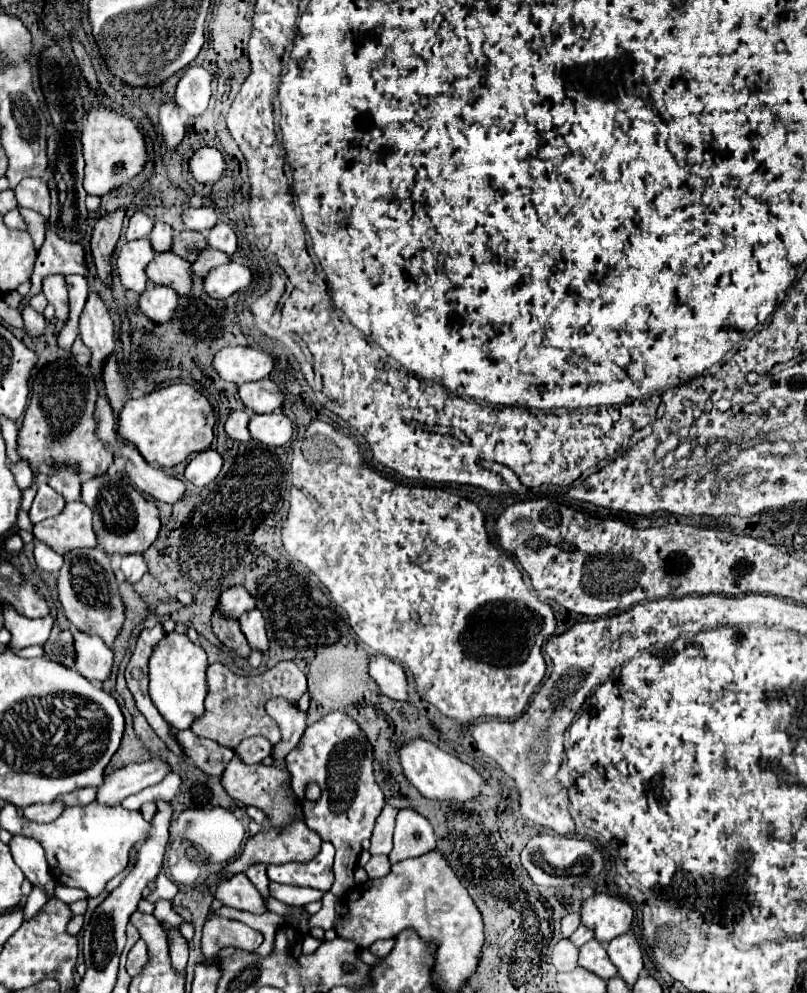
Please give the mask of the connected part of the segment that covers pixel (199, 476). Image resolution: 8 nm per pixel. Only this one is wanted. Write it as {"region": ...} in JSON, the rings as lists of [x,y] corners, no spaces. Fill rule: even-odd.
{"region":[[[204,450],[204,452],[198,452],[190,464],[186,466],[186,480],[192,482],[194,486],[206,486],[210,484],[218,472],[222,468],[222,456],[216,452],[216,450]]]}

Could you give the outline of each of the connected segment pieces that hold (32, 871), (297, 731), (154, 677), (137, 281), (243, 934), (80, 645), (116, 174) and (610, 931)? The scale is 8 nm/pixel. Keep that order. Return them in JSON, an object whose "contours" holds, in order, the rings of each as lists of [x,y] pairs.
{"contours":[[[[16,834],[16,836],[12,836],[8,846],[10,846],[10,852],[12,852],[16,864],[24,872],[24,876],[32,884],[44,888],[50,896],[54,896],[56,880],[52,878],[52,874],[48,870],[48,862],[44,858],[44,848],[40,846],[40,842],[36,842],[30,836]]],[[[270,700],[266,704],[266,712],[276,720],[276,724],[280,726],[282,732],[282,740],[278,744],[272,746],[272,758],[274,758],[274,766],[278,766],[280,770],[286,772],[286,760],[284,756],[296,748],[296,744],[300,742],[304,730],[306,730],[306,714],[302,714],[298,708],[288,706],[288,702],[284,700]]],[[[168,632],[156,646],[150,656],[150,698],[162,718],[178,730],[190,728],[196,716],[204,712],[204,694],[206,694],[206,652],[190,642],[184,634]]],[[[148,238],[126,242],[120,248],[120,252],[116,254],[116,260],[114,260],[114,268],[126,290],[140,294],[146,288],[148,278],[144,274],[144,268],[152,258],[154,258],[154,250],[152,250]]],[[[212,914],[204,924],[202,954],[206,958],[212,958],[226,946],[234,946],[234,948],[252,952],[262,944],[262,940],[264,940],[264,936],[258,930],[248,928],[242,922]]],[[[72,630],[76,664],[74,670],[88,678],[90,682],[102,682],[110,676],[112,650],[98,638],[80,630]]],[[[96,106],[88,112],[86,126],[82,130],[82,154],[84,154],[84,190],[94,196],[104,196],[112,188],[126,184],[132,176],[136,176],[146,164],[146,144],[142,132],[136,124],[116,110],[106,106]]],[[[594,894],[590,896],[580,910],[582,924],[594,930],[594,936],[600,944],[608,944],[616,936],[622,936],[630,930],[634,910],[628,902],[608,896],[608,894]]]]}

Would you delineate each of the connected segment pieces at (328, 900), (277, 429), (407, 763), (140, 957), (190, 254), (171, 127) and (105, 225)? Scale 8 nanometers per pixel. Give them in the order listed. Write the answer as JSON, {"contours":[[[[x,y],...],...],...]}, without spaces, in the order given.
{"contours":[[[[326,892],[326,896],[322,898],[320,912],[316,912],[316,914],[310,916],[310,928],[316,928],[316,926],[324,928],[324,930],[332,928],[332,922],[334,922],[334,902],[336,900],[338,898],[332,892]]],[[[282,412],[272,414],[254,414],[248,422],[252,438],[264,446],[282,446],[292,436],[292,424]]],[[[416,738],[406,742],[400,750],[398,750],[398,758],[400,758],[400,766],[404,770],[404,776],[408,778],[408,782],[426,798],[432,800],[470,800],[474,796],[480,794],[480,784],[484,784],[484,778],[466,762],[454,758],[452,754],[446,754],[444,750],[440,750],[436,744]]],[[[138,940],[130,952],[128,952],[128,962],[126,962],[126,970],[130,976],[136,976],[140,974],[140,968],[146,964],[148,960],[148,954],[146,954],[146,944],[142,940]]],[[[184,230],[184,232],[176,234],[176,238],[172,242],[174,254],[182,256],[188,262],[196,260],[196,254],[200,250],[204,250],[204,248],[208,248],[208,244],[206,244],[204,234],[200,234],[200,232],[188,232],[188,230]]],[[[164,102],[160,108],[160,136],[168,148],[176,148],[186,132],[186,116],[174,102]]],[[[118,208],[114,212],[104,214],[94,230],[92,230],[92,240],[90,240],[90,248],[92,248],[92,258],[98,270],[100,280],[110,286],[110,278],[112,278],[112,266],[110,266],[110,254],[114,252],[114,246],[120,238],[120,230],[122,230],[122,220],[126,216],[126,208]]]]}

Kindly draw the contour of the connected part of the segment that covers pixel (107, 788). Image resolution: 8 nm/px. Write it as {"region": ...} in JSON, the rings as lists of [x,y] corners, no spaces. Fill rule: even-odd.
{"region":[[[152,758],[140,764],[128,764],[104,776],[104,784],[98,786],[96,802],[106,806],[118,806],[126,796],[138,794],[140,790],[160,782],[168,772],[168,764],[160,758]]]}

